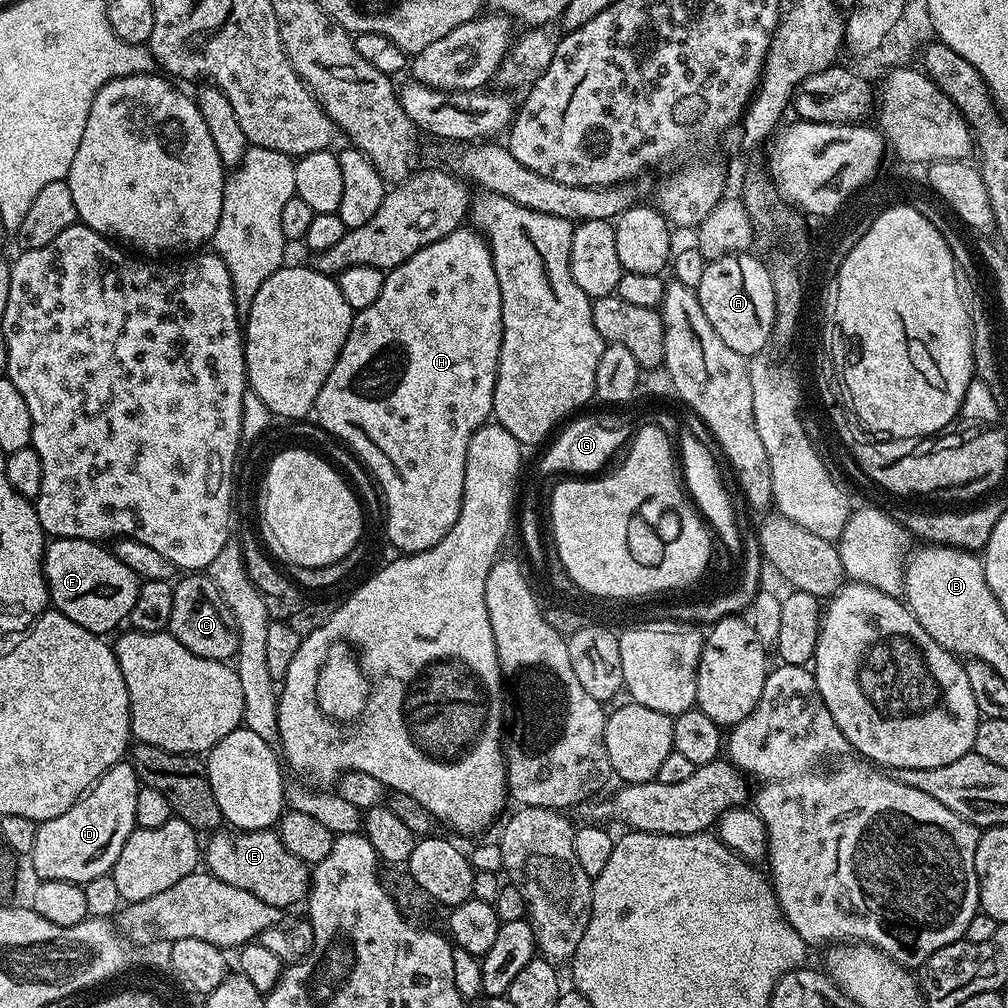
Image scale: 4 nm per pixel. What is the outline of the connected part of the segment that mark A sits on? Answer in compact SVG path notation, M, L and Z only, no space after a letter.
M751 251L731 252L717 260L707 261L702 270L702 282L698 282L695 292L698 301L702 304L703 313L714 326L715 333L726 342L727 346L730 346L731 350L736 350L738 354L747 358L763 353L760 351L767 346L768 339L773 339L774 336L775 300L770 274L758 255Z

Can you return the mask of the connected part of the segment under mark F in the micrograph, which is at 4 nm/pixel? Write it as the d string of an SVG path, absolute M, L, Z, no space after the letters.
M52 538L47 541L44 580L48 583L51 607L66 614L70 622L78 622L78 626L97 634L115 633L121 627L119 624L131 617L142 583L134 570L130 570L130 566L126 566L126 562L118 559L103 543L78 538Z

